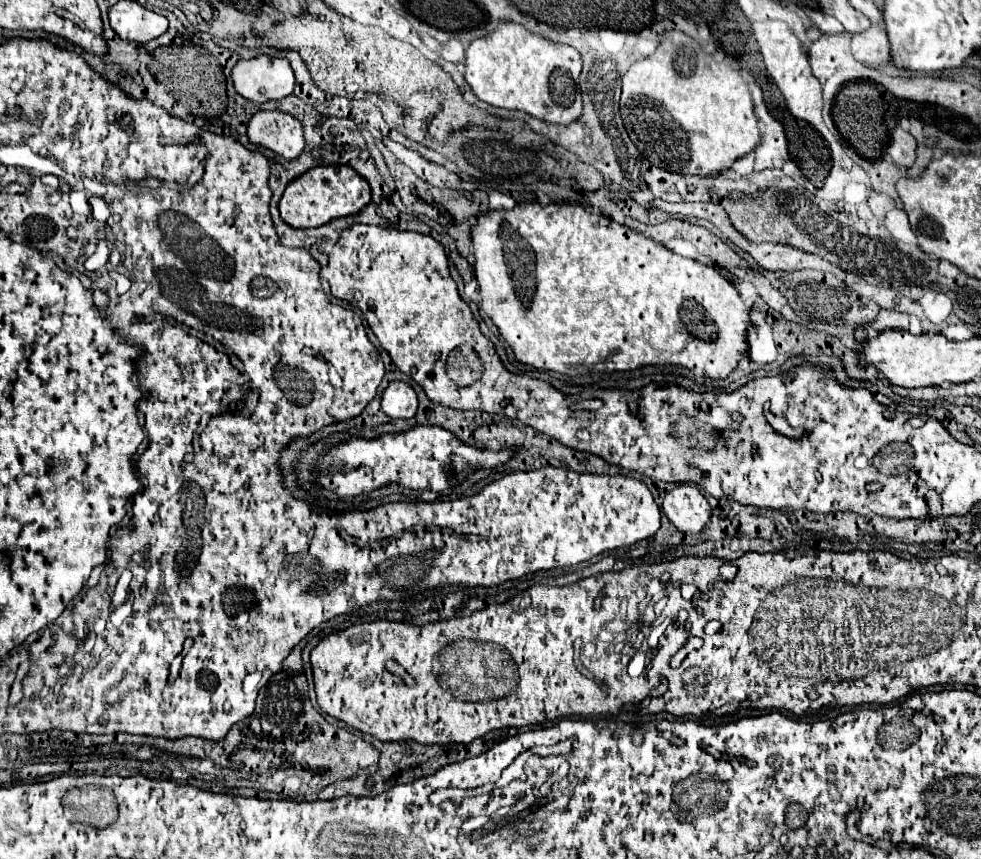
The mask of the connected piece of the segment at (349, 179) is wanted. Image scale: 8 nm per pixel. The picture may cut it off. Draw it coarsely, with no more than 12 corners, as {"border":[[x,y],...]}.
{"border":[[347,165],[287,185],[281,219],[295,229],[357,215],[369,183]]}

